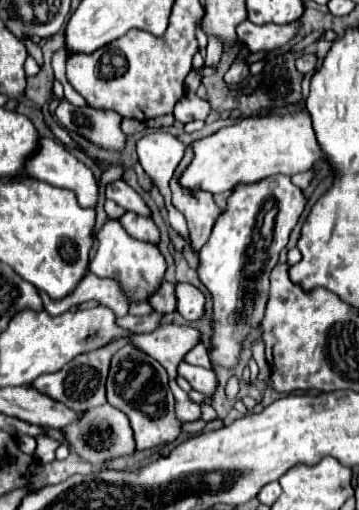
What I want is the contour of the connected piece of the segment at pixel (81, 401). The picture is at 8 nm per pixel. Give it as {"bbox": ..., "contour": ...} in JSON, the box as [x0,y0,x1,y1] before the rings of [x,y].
{"bbox":[33,341,127,411],"contour":[[[111,341],[111,345],[103,345],[103,349],[93,349],[91,353],[81,353],[79,357],[75,357],[75,361],[67,363],[61,371],[51,373],[51,375],[43,375],[37,377],[37,381],[33,381],[33,387],[45,395],[49,395],[51,399],[63,401],[67,407],[75,409],[75,411],[87,411],[99,405],[105,405],[105,379],[107,379],[107,371],[109,371],[109,361],[113,357],[113,353],[117,349],[121,349],[123,345],[127,345],[125,341]]]}

